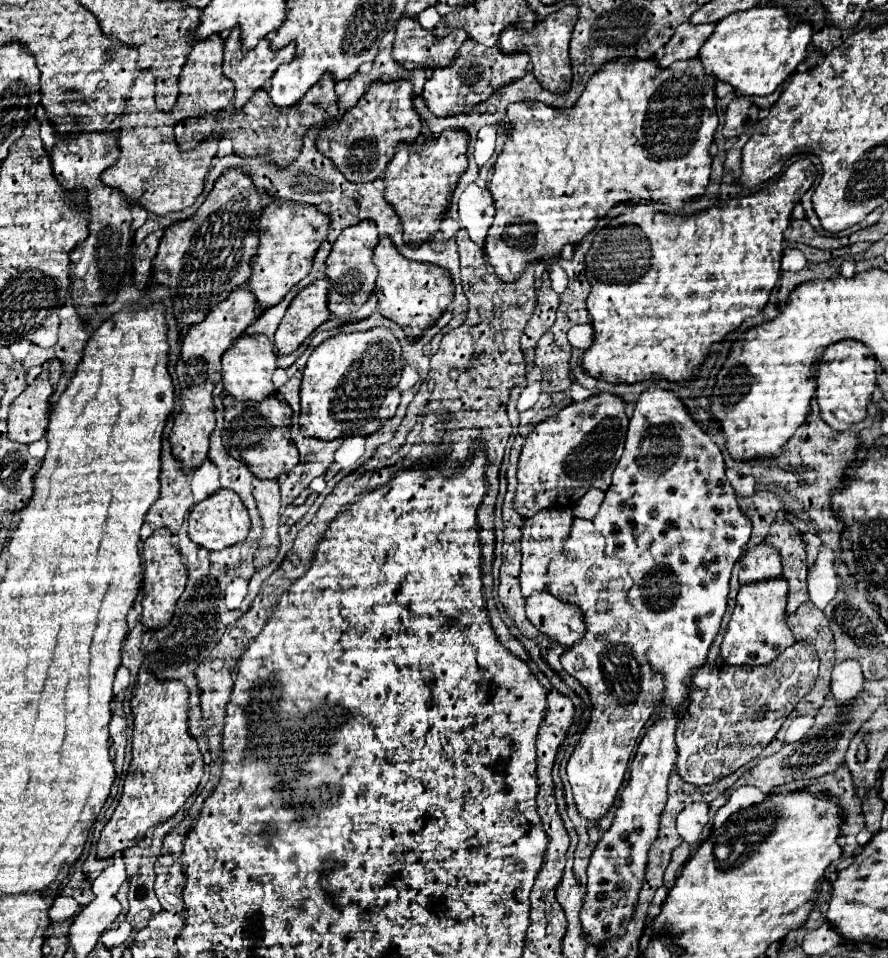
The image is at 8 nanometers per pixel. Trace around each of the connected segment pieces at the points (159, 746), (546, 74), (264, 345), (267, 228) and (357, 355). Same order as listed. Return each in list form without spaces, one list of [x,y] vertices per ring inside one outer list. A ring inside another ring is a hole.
[[[148,668],[140,670],[136,686],[134,686],[134,696],[130,700],[132,718],[134,718],[132,762],[128,768],[128,776],[124,780],[122,798],[120,798],[112,818],[108,820],[108,824],[104,826],[104,830],[100,834],[98,854],[96,854],[98,858],[112,858],[112,856],[116,856],[116,852],[124,852],[124,850],[136,846],[142,838],[148,836],[148,832],[154,826],[170,820],[186,804],[186,800],[196,792],[196,788],[202,780],[204,764],[202,764],[202,754],[198,750],[198,744],[188,732],[188,696],[190,694],[188,694],[188,688],[184,686],[184,682],[152,680],[152,676],[148,676]]]
[[[566,6],[566,8],[558,10],[556,14],[540,20],[532,32],[522,32],[520,28],[506,28],[500,36],[498,48],[504,54],[516,54],[516,52],[530,54],[532,72],[534,72],[536,80],[540,82],[540,86],[554,92],[554,94],[566,94],[570,90],[570,84],[572,84],[568,44],[570,44],[570,34],[572,34],[576,16],[578,16],[576,6]]]
[[[240,336],[222,356],[222,384],[236,400],[260,402],[274,392],[272,372],[276,370],[276,348],[268,336]]]
[[[272,200],[258,222],[258,254],[252,258],[252,276],[248,280],[256,302],[266,310],[276,306],[290,288],[294,288],[312,270],[312,258],[328,236],[328,216],[308,204],[290,204],[288,200]]]
[[[388,328],[338,334],[322,342],[308,358],[300,384],[300,428],[304,436],[336,440],[370,436],[394,416],[400,404],[400,344]]]

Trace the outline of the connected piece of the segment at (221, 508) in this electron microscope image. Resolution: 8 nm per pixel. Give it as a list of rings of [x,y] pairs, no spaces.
[[[220,490],[210,498],[192,506],[192,512],[188,518],[188,536],[192,542],[196,542],[206,550],[224,550],[232,544],[240,544],[246,540],[248,532],[250,532],[248,510],[238,498],[238,494],[232,490]]]

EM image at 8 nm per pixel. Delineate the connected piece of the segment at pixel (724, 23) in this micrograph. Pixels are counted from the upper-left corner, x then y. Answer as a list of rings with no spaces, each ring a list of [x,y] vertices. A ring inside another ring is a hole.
[[[756,6],[750,8],[748,12],[736,12],[736,16],[726,16],[716,24],[712,36],[704,42],[700,48],[700,62],[704,66],[704,72],[714,76],[716,80],[728,82],[736,94],[742,96],[768,96],[772,94],[788,76],[794,74],[796,66],[804,62],[808,44],[812,38],[812,26],[806,22],[798,22],[794,28],[788,26],[788,16],[786,10],[780,6]]]

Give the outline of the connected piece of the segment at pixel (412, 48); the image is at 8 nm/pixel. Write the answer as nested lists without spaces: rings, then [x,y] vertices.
[[[402,18],[396,26],[392,58],[408,70],[414,68],[444,68],[456,56],[468,36],[456,30],[450,36],[436,40],[430,30],[424,30],[418,20]]]

